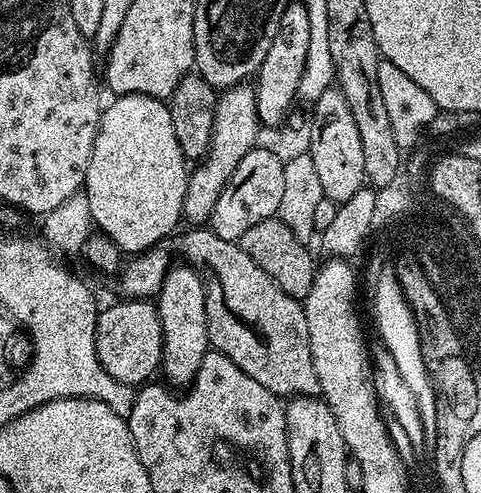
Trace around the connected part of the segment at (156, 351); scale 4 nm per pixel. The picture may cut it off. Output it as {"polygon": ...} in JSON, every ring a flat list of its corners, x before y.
{"polygon":[[117,300,114,306,109,306,106,310,104,307,98,313,95,352,99,364,116,382,134,388,148,383,158,373,162,348,161,321,157,315,157,307,152,301]]}

